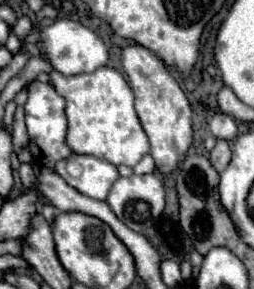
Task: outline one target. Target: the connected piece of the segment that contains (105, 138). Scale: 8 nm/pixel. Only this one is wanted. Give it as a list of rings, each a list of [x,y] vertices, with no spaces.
[[[99,67],[93,73],[65,77],[51,71],[51,83],[67,99],[67,145],[79,155],[93,155],[113,165],[135,167],[143,155],[149,153],[147,135],[139,123],[133,107],[133,91],[117,69]]]

